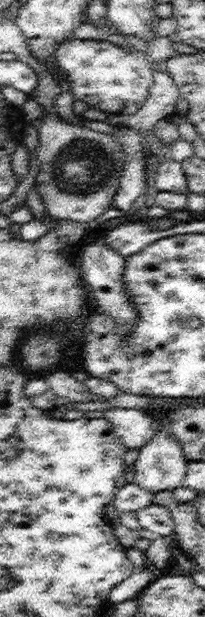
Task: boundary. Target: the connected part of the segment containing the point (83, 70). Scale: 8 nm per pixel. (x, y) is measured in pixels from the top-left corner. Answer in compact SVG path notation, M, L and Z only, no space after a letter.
M168 36L160 37L149 41L147 51L127 51L111 41L73 37L59 46L59 64L69 73L75 99L101 111L135 115L151 97L156 81L155 65L181 54L173 43Z

